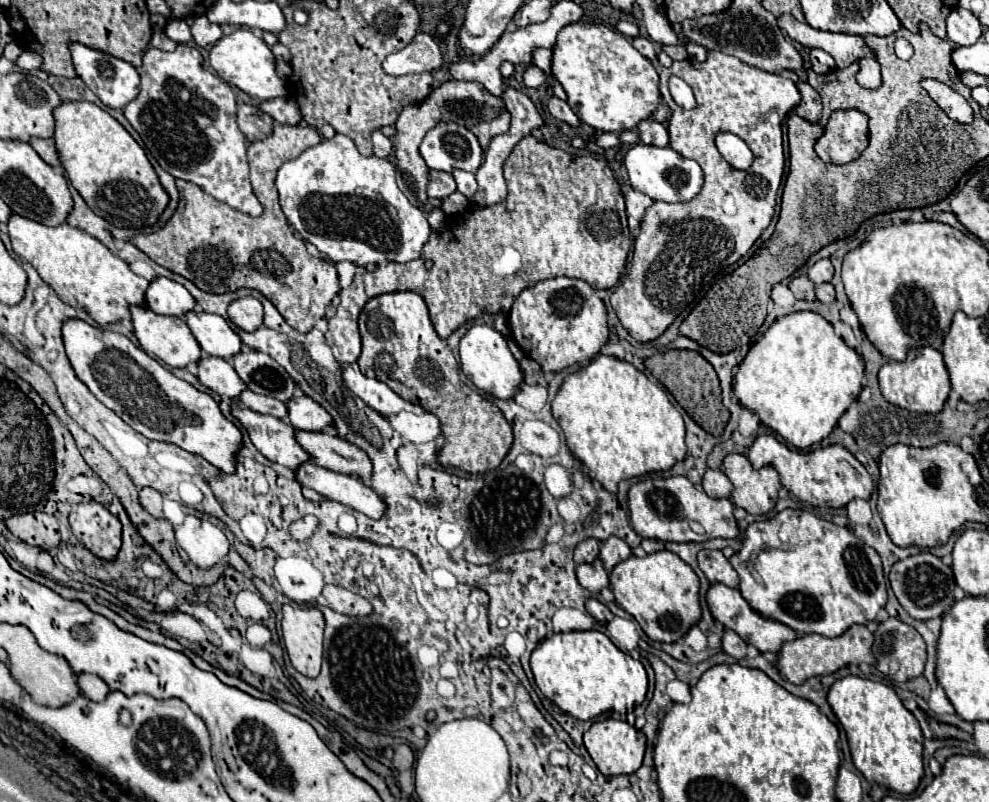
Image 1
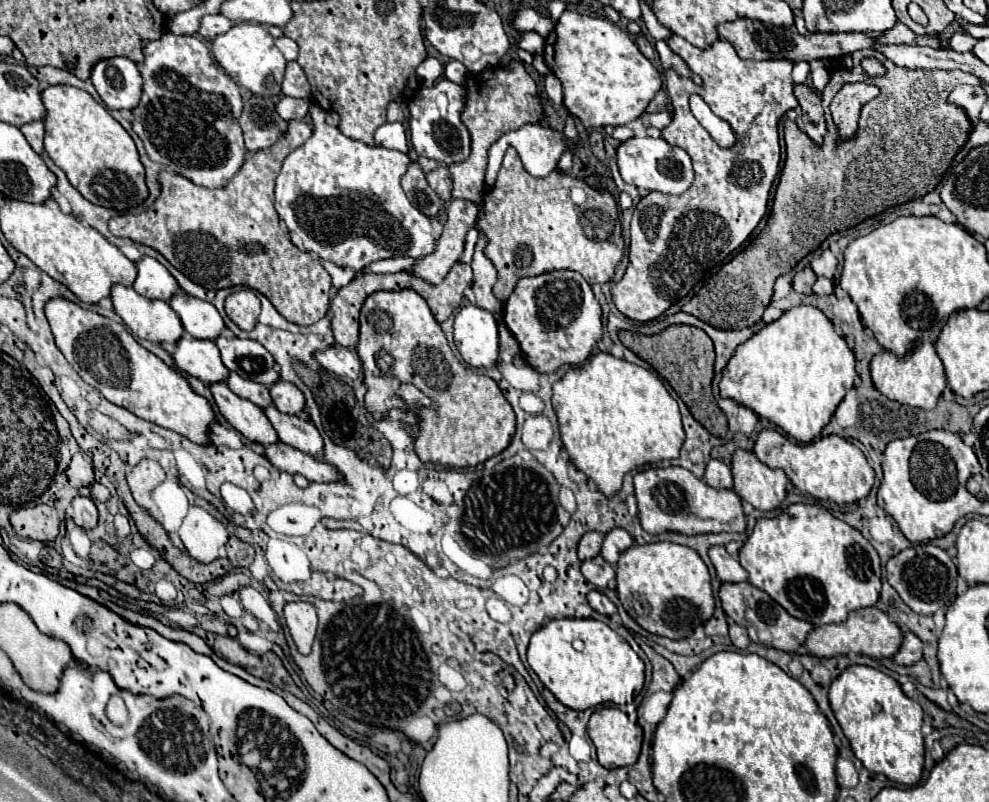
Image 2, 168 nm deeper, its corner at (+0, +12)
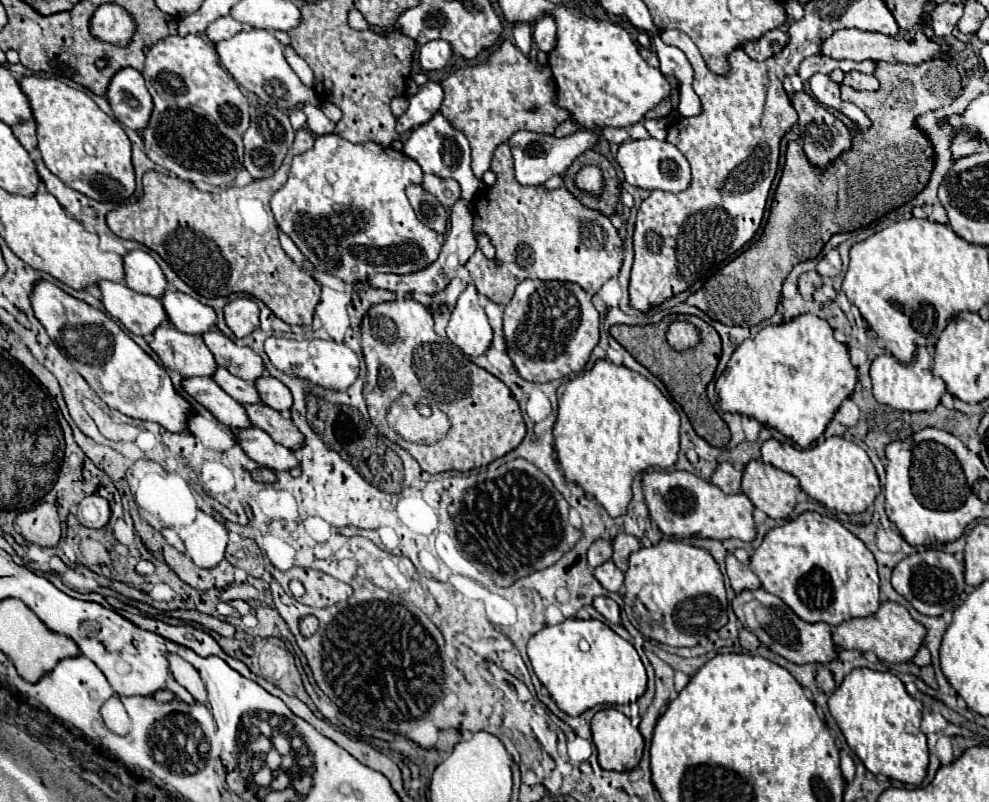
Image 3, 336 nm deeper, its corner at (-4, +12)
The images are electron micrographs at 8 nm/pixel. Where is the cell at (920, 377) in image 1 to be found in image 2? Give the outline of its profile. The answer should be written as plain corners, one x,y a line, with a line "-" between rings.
920,343
904,357
896,357
890,351
882,351
882,353
874,355
874,359
870,363
870,375
872,375
874,387
882,395
886,395
888,399
898,401
902,405
920,407
920,409
934,409
938,397
942,395
942,391
946,387
944,367
942,367
942,361
938,359
938,353
932,343

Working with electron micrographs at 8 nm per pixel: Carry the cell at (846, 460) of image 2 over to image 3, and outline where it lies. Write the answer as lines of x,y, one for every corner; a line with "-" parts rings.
828,437
822,443
816,443
808,449
794,447
790,443
780,443
776,439
768,439
762,445
762,461
770,463
800,481
802,491
814,499
824,503
828,509
836,509
842,513
862,513
868,505
874,503
880,493
878,473
862,447
844,437

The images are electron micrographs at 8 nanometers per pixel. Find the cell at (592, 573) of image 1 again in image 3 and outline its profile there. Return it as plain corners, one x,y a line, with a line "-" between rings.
606,561
606,563
598,565
594,569
594,577
608,591
618,591
620,585
622,585
622,581
624,581
624,573
612,561

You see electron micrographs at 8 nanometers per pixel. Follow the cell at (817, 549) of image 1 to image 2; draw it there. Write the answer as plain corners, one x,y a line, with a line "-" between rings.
790,505
774,519
758,519
754,533
748,537
738,553
740,565
748,571
748,581
766,591
792,617
810,621
814,625
842,623
850,611
872,607
880,597
880,559
870,541
848,523
832,517
818,505

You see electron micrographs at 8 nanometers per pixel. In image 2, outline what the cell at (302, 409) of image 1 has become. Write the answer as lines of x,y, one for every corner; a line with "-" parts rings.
276,381
274,385
270,385
270,397
280,413
298,415
304,411
304,395
292,383

